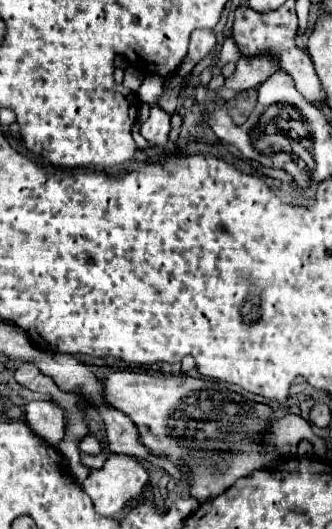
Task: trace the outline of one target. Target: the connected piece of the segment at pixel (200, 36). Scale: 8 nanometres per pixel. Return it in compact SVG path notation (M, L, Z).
M195 30L191 34L187 58L193 62L201 62L213 50L213 46L215 46L215 32L213 30Z

